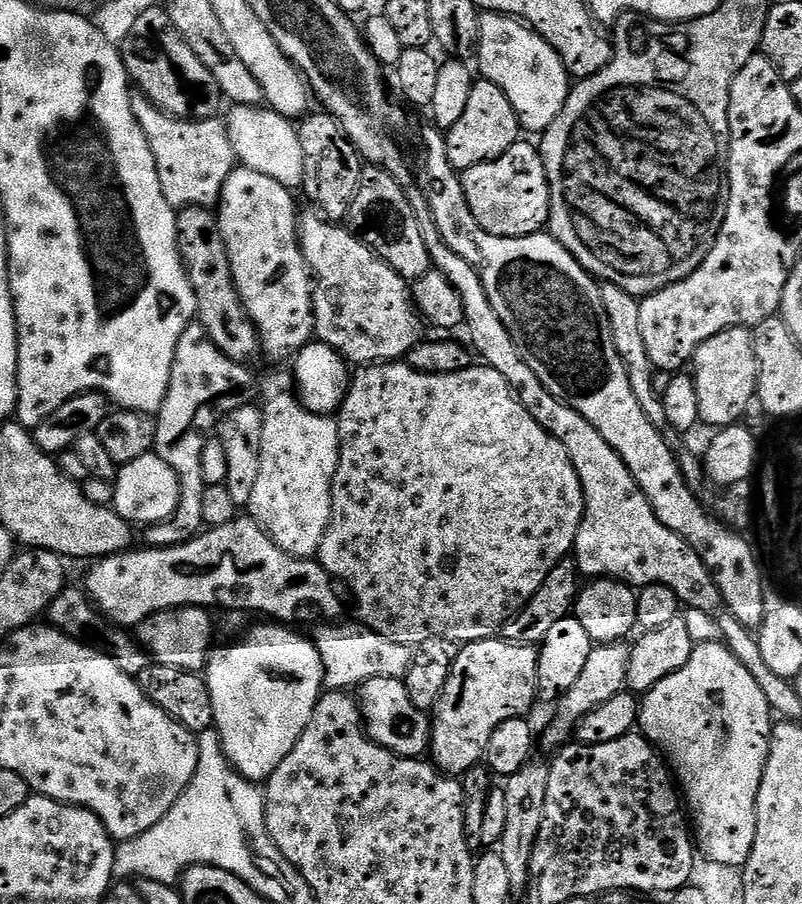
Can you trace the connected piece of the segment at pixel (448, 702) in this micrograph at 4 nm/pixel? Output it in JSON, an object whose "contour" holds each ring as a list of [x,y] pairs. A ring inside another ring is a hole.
{"contour":[[[489,638],[487,640],[473,640],[471,644],[463,645],[457,651],[456,660],[452,663],[450,670],[450,678],[446,682],[446,690],[442,690],[442,698],[438,698],[436,707],[430,713],[432,722],[432,742],[430,745],[430,756],[434,761],[437,768],[441,772],[455,776],[457,778],[463,777],[463,772],[468,772],[476,763],[481,763],[484,760],[484,751],[486,746],[490,746],[490,734],[494,734],[494,730],[498,730],[498,726],[502,722],[506,722],[510,718],[524,718],[529,714],[528,711],[532,708],[532,703],[538,700],[538,658],[540,657],[539,651],[530,644],[514,644],[511,640],[503,638]]]}

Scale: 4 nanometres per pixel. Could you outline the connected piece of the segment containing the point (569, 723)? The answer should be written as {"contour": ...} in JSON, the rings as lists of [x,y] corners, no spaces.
{"contour":[[[627,643],[618,644],[598,644],[590,650],[590,658],[586,658],[586,667],[582,669],[582,675],[574,682],[574,686],[570,686],[570,690],[566,690],[566,694],[560,697],[555,705],[556,717],[548,724],[548,729],[544,732],[544,744],[551,750],[559,749],[561,746],[567,745],[573,739],[576,726],[580,723],[580,719],[586,714],[593,712],[602,702],[610,702],[610,698],[614,698],[619,692],[628,688],[628,671],[630,670],[630,656],[632,649]]]}

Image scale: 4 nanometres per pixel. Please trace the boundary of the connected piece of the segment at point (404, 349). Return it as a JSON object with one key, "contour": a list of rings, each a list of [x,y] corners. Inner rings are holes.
{"contour":[[[319,214],[301,215],[298,223],[300,249],[314,281],[312,309],[316,319],[315,339],[333,348],[352,366],[403,361],[408,351],[420,343],[425,335],[424,328],[426,329],[425,321],[412,303],[409,281],[403,280],[397,272],[390,270],[390,266],[378,259],[353,232],[348,231],[347,227],[326,220]]]}

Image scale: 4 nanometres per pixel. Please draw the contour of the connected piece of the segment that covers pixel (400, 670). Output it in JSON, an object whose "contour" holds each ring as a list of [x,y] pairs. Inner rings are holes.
{"contour":[[[328,622],[320,628],[314,635],[314,643],[318,654],[324,663],[324,682],[329,689],[332,690],[352,690],[357,686],[365,684],[370,678],[394,678],[395,680],[403,680],[404,675],[410,670],[412,665],[412,657],[414,648],[411,644],[403,644],[402,642],[390,642],[390,638],[382,638],[382,634],[378,634],[374,630],[366,627],[355,626],[351,628],[345,622]]]}

